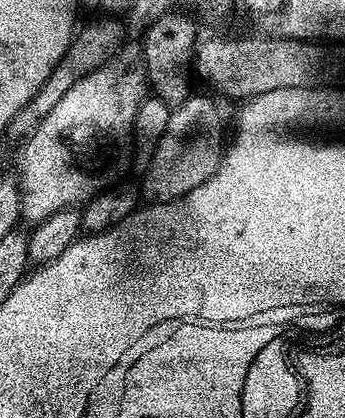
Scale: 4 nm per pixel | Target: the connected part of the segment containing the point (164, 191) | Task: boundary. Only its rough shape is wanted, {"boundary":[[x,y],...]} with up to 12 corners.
{"boundary":[[189,96],[143,170],[149,202],[175,201],[220,165],[220,113]]}

